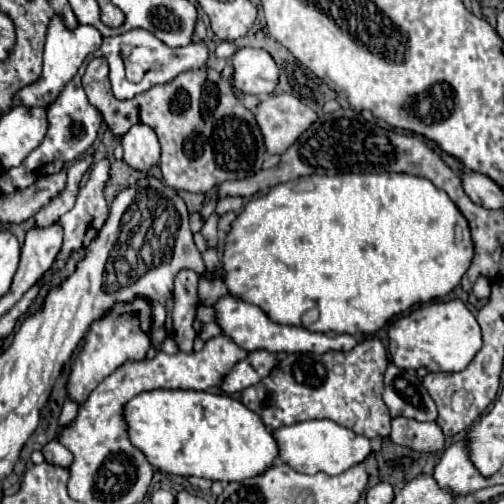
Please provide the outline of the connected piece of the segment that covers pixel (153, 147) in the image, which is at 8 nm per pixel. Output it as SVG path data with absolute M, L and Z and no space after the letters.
M135 124L121 138L123 146L123 162L127 162L135 170L149 170L159 162L159 142L153 128L147 124Z

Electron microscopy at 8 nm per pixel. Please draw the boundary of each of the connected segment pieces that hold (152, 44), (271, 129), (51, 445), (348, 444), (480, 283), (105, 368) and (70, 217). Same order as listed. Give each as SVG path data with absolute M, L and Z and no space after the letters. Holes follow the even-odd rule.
M131 30L127 34L121 34L121 36L113 36L113 38L103 38L103 44L101 48L95 52L95 54L89 54L87 56L87 62L93 58L93 56L105 56L107 62L109 62L109 82L111 82L111 90L115 92L115 98L117 100L127 100L127 98L133 98L145 90L149 90L151 86L155 84L165 84L169 80L173 80L177 74L181 74L183 70L191 70L191 68L201 68L207 60L207 46L205 44L195 44L191 42L189 46L183 46L183 48L169 48L167 44L163 44L161 40L157 40L151 32L147 30ZM129 56L129 58L149 58L149 68L145 70L141 82L129 82L125 78L125 64L123 64L123 58Z
M283 92L261 98L255 116L269 154L283 154L315 120L317 114L299 98Z
M57 440L47 442L41 452L43 452L43 456L45 456L45 460L47 460L49 464L57 464L57 466L67 468L67 466L73 462L73 454L71 454L63 444L59 444Z
M307 420L307 422L297 422L285 428L271 430L277 448L279 448L279 460L287 462L293 470L303 472L303 474L341 474L353 464L359 464L369 456L371 452L371 440L351 432L349 428L343 428L335 424L333 420Z
M481 276L481 278L473 284L473 294L475 294L479 300L487 300L487 298L489 298L489 292L491 292L491 282Z
M135 298L127 304L115 304L107 316L93 322L89 328L89 334L85 336L83 350L79 352L71 376L67 382L69 398L77 404L83 404L89 396L89 392L109 374L113 374L121 364L125 362L137 362L143 360L147 350L151 348L151 306L143 298Z
M101 160L99 164L93 166L93 172L91 172L91 178L89 182L79 190L79 196L77 196L77 202L75 206L63 214L59 218L59 224L63 228L63 248L55 260L55 268L63 268L65 266L65 260L69 256L71 250L81 250L85 246L89 246L89 242L97 236L97 232L101 230L103 222L107 220L107 214L109 214L109 206L107 202L103 200L103 186L105 182L109 180L109 162L107 160Z

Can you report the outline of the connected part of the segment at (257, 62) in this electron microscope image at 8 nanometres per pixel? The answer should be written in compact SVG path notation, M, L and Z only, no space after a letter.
M241 48L233 54L233 84L243 94L267 96L275 90L279 68L265 50Z

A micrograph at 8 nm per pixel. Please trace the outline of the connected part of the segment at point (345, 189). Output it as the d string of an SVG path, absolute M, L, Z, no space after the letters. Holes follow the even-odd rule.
M385 172L385 174L339 174L339 176L303 176L293 182L277 184L273 186L267 196L257 196L245 204L245 208L237 214L237 218L231 224L231 230L225 236L223 242L223 282L229 288L229 294L259 306L273 322L277 324L293 324L301 326L301 314L317 308L319 320L309 326L311 332L337 332L337 334L373 334L379 328L383 328L393 316L409 310L413 304L435 300L437 296L447 296L463 278L465 270L469 268L473 260L473 242L469 224L459 212L459 208L451 202L451 198L435 188L427 178L411 176L411 174L397 174L397 172ZM297 184L311 184L309 190L295 190Z

